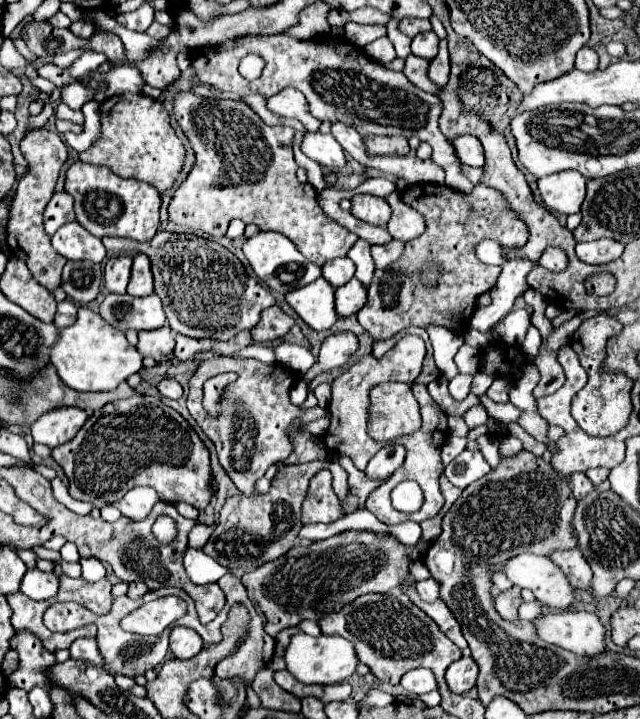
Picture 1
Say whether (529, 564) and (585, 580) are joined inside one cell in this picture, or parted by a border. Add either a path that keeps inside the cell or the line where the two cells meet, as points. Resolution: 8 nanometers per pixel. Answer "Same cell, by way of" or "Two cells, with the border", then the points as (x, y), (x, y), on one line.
Two cells, with the border (548, 556), (555, 564), (557, 564), (558, 567), (562, 568), (562, 571), (566, 574), (566, 579), (569, 579), (569, 582), (576, 588), (576, 590)

